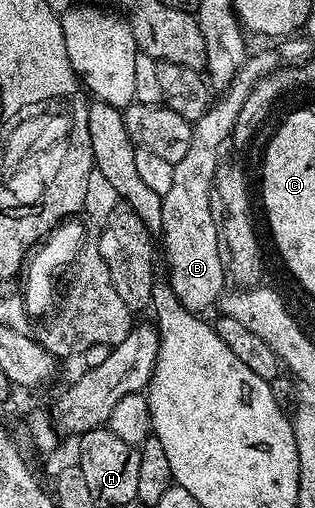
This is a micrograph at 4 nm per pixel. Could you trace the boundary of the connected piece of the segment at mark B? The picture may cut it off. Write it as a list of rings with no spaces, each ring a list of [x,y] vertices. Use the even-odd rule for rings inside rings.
[[[266,50],[262,56],[251,55],[232,78],[232,82],[221,93],[222,96],[211,103],[210,109],[201,116],[199,120],[193,121],[192,142],[184,158],[173,164],[172,170],[172,194],[162,198],[162,230],[160,233],[160,248],[166,251],[166,264],[170,267],[168,279],[174,294],[182,301],[182,305],[189,312],[195,314],[205,313],[205,308],[210,308],[219,303],[224,295],[224,289],[228,284],[228,268],[224,263],[224,248],[220,243],[220,224],[212,218],[211,195],[214,191],[214,172],[218,169],[222,156],[222,143],[226,144],[233,132],[233,124],[236,122],[237,114],[241,106],[247,101],[248,94],[256,86],[262,76],[267,76],[281,65],[279,56],[272,50]]]

